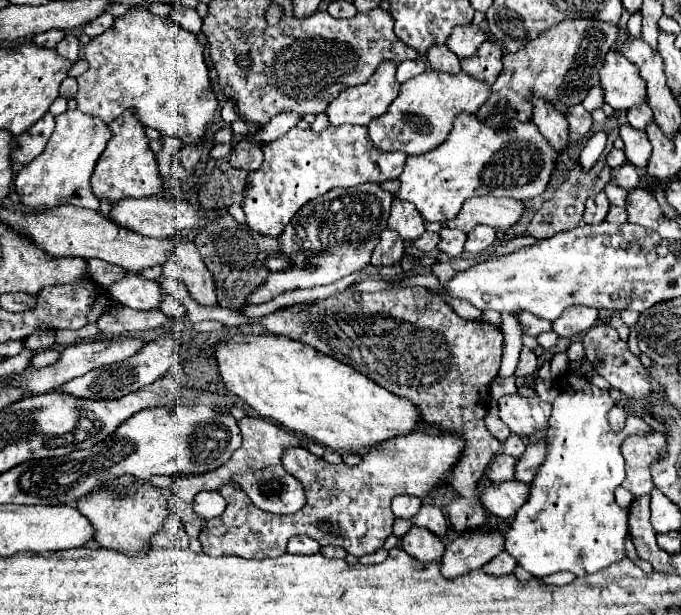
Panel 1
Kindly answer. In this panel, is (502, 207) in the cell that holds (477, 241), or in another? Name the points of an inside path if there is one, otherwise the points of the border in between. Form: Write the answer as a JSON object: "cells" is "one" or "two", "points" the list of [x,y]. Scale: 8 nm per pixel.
{"cells":"two","points":[[467,233],[470,233],[477,225],[491,226],[498,232]]}

